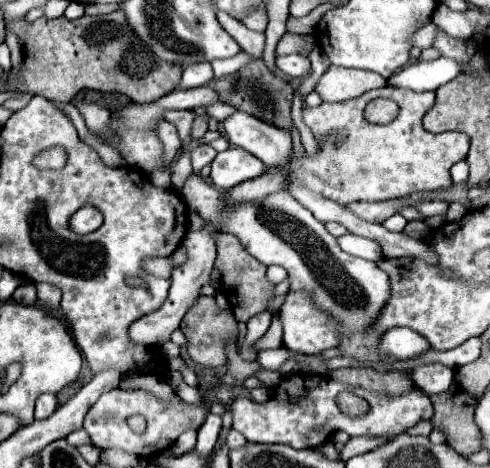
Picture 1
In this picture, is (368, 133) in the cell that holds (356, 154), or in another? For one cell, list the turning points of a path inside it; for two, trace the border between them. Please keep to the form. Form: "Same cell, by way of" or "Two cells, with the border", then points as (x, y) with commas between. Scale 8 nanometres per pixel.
Same cell, by way of (363, 144)

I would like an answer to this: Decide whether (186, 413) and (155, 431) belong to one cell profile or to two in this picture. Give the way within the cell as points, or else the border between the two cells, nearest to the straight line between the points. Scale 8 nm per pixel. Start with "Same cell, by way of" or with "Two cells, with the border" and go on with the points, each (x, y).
Same cell, by way of (171, 425)

